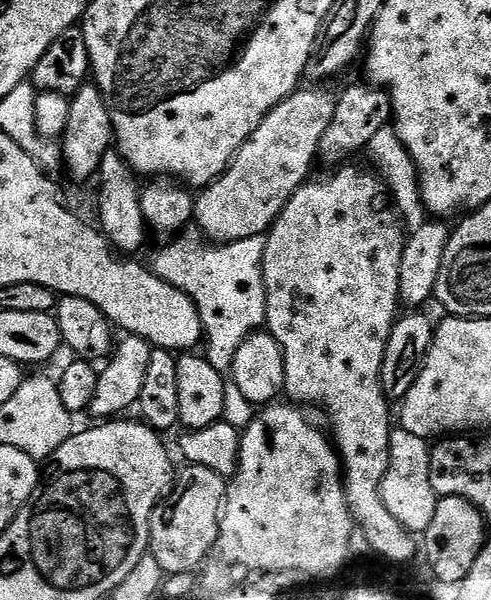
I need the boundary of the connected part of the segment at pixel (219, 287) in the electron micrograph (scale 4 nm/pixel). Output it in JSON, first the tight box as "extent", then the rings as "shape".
{"extent":[152,235,266,377],"shape":[[[261,235],[244,241],[211,245],[178,237],[154,255],[152,270],[168,285],[184,292],[196,305],[204,332],[204,354],[224,377],[229,376],[236,349],[266,322],[266,290],[262,258],[266,240]]]}

